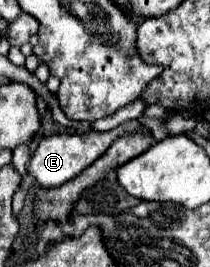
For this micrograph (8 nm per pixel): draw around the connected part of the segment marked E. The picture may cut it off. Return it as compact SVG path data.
M129 121L129 123L123 123L111 131L105 131L105 133L97 133L97 131L89 131L89 133L61 133L61 135L51 135L51 137L45 137L39 141L37 149L33 151L33 157L29 159L29 165L27 165L27 171L31 177L35 177L39 181L41 187L45 189L53 189L53 187L61 187L63 183L67 183L69 179L77 177L83 169L87 169L95 159L99 159L115 139L119 139L125 131L133 131L141 127L139 121Z

